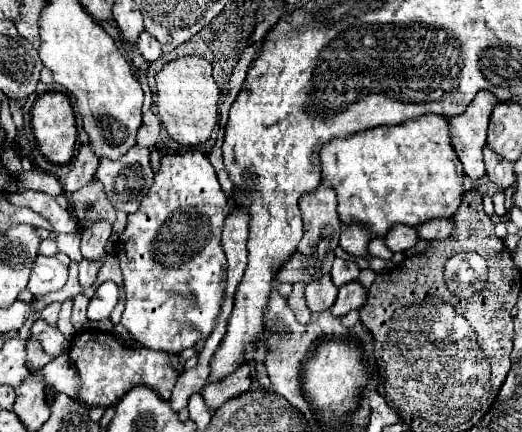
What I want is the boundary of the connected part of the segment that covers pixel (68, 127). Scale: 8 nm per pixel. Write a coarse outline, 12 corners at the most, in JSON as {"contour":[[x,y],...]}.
{"contour":[[64,93],[32,107],[46,159],[72,159],[76,119]]}

